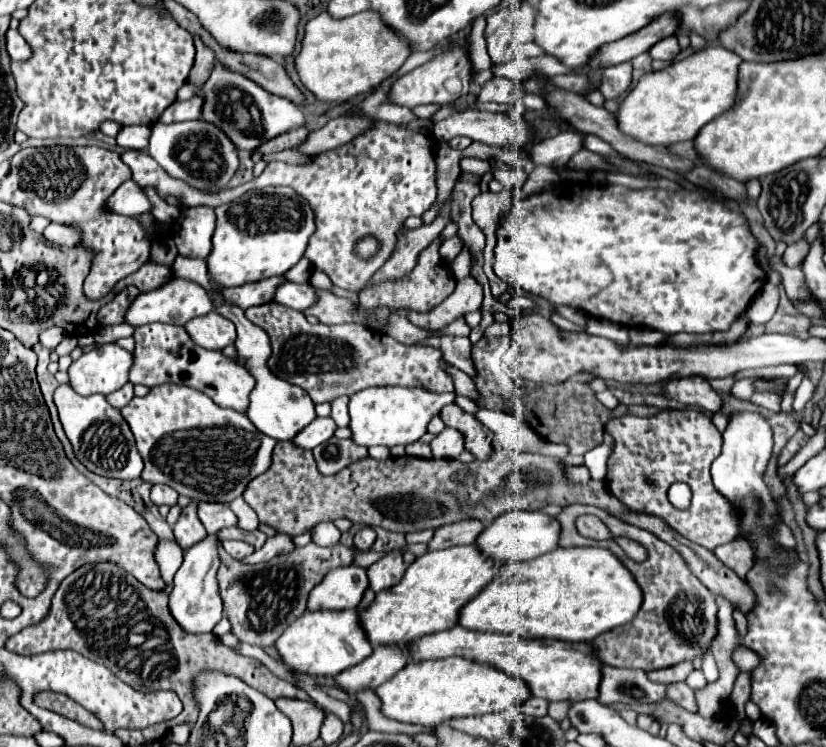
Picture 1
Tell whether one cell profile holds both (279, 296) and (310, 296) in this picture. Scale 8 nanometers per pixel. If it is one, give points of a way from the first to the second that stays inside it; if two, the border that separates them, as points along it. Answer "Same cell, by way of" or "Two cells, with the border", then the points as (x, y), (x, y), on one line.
Same cell, by way of (296, 294)

